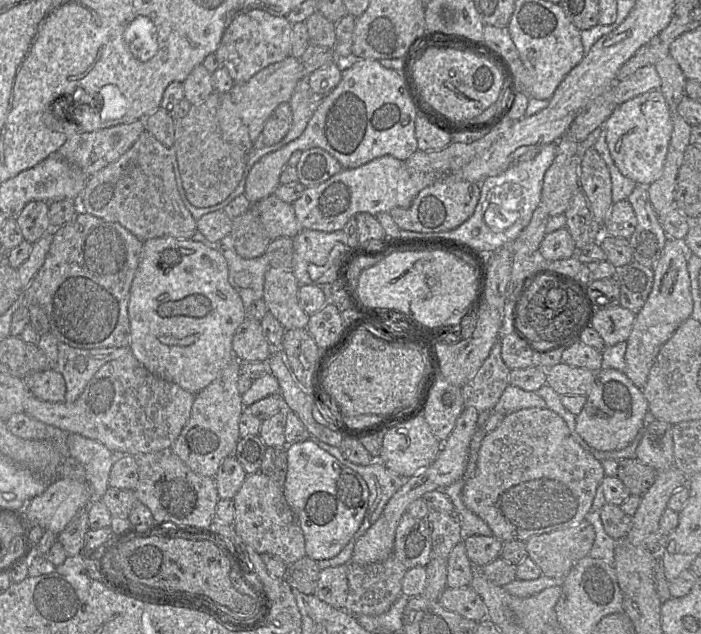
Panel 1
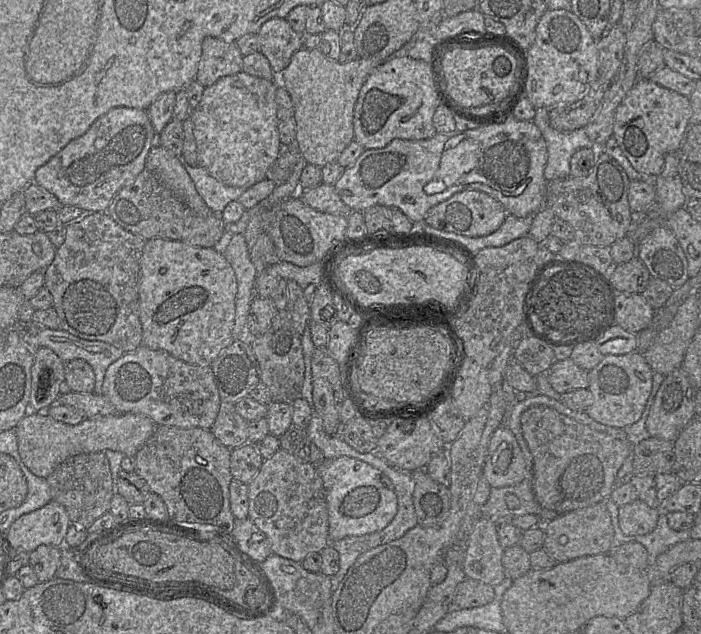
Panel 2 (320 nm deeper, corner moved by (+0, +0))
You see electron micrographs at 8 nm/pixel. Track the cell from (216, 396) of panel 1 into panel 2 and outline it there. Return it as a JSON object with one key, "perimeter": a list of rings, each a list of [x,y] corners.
{"perimeter":[[[221,402],[218,415],[210,430],[230,449],[248,442],[248,421],[236,411],[234,403]]]}

